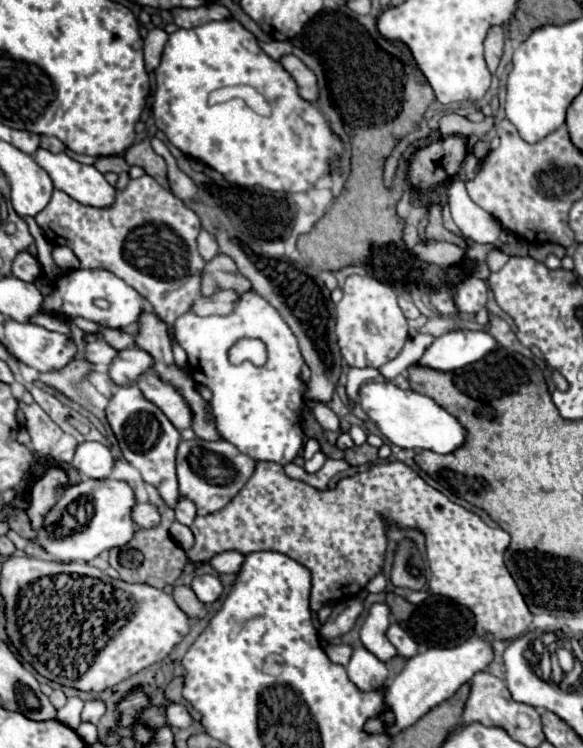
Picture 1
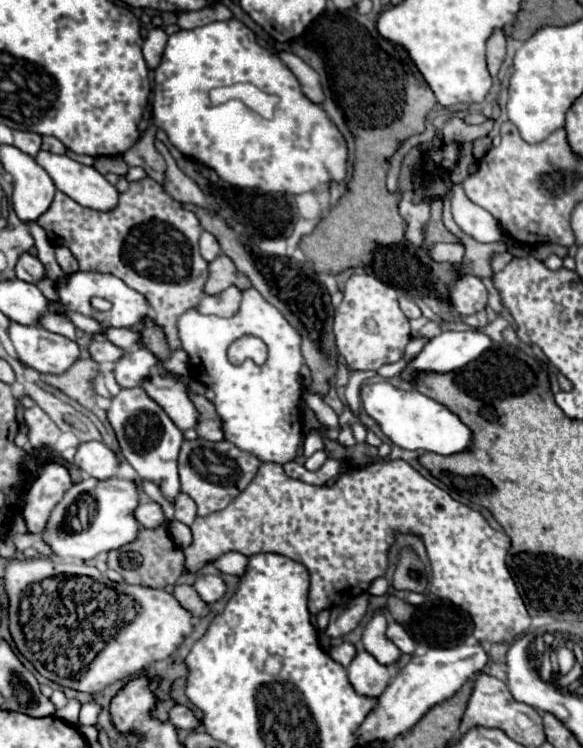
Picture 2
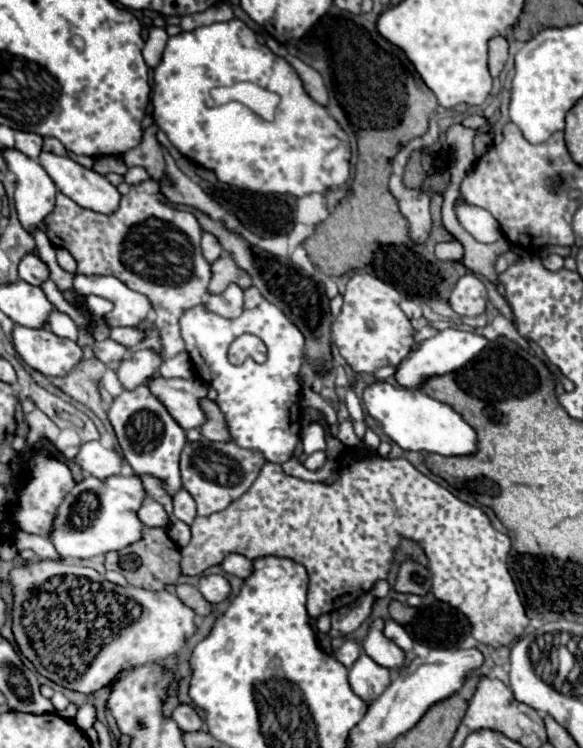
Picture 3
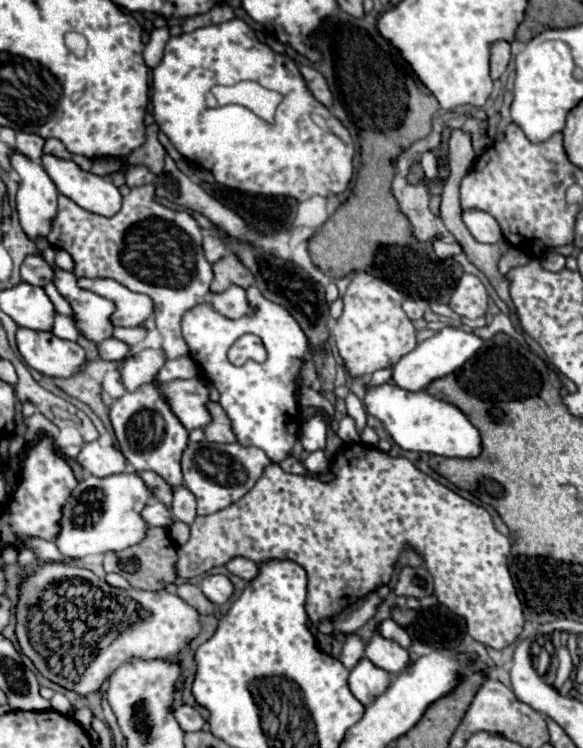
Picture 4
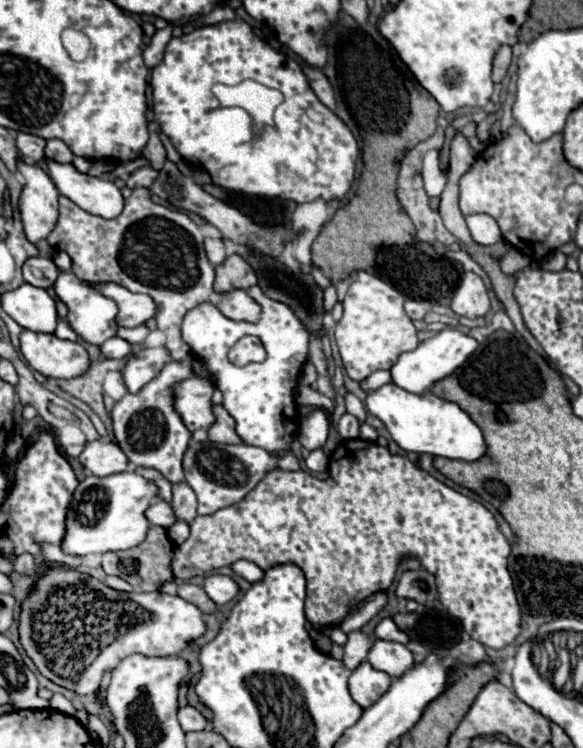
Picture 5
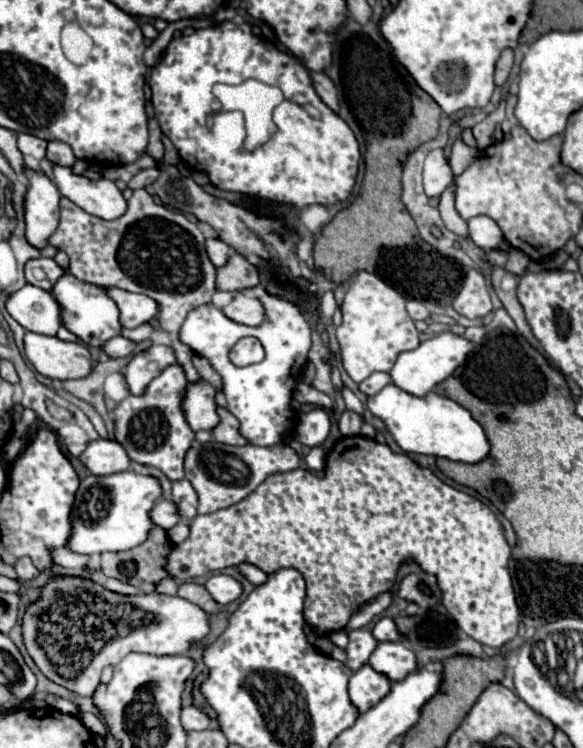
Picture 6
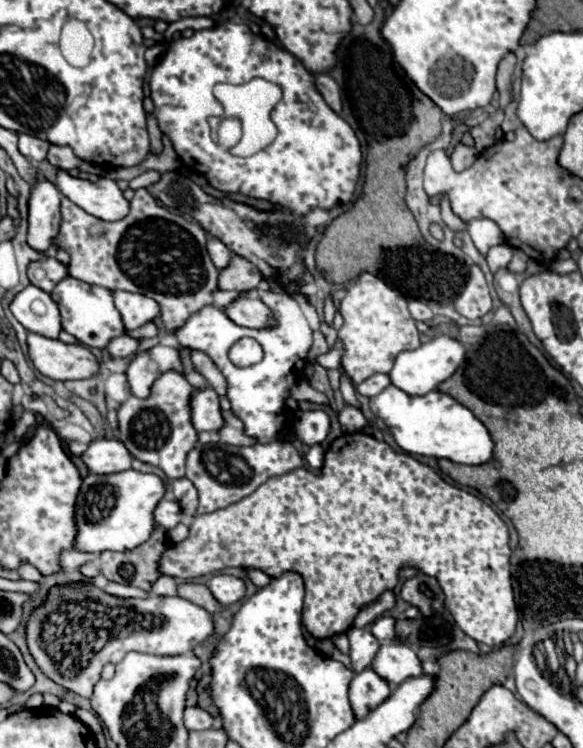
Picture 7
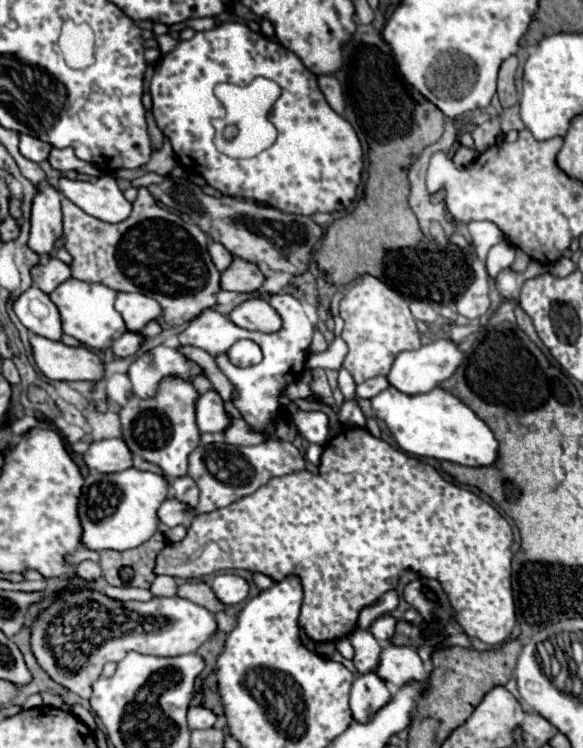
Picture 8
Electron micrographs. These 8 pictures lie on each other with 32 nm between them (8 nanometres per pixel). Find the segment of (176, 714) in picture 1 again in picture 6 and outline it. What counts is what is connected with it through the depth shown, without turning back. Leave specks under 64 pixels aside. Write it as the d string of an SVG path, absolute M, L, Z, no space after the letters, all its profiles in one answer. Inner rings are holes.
M188 706L182 710L182 724L188 732L190 730L206 730L210 726L210 716L196 706Z

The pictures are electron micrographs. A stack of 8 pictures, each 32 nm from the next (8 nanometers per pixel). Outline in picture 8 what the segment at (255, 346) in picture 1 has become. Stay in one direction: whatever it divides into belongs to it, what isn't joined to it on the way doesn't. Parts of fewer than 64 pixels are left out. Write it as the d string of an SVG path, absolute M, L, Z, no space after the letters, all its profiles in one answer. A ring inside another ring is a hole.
M238 340L228 350L228 358L230 358L230 362L234 366L248 368L248 366L254 366L254 364L258 364L262 360L262 350L260 350L258 344L254 344L250 340Z

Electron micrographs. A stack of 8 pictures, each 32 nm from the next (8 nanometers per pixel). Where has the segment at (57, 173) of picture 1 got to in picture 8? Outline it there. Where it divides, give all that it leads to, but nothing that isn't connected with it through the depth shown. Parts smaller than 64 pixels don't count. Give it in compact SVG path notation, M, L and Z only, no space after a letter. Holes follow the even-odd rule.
M100 176L96 182L60 178L60 192L86 214L108 224L124 222L132 212L114 176Z

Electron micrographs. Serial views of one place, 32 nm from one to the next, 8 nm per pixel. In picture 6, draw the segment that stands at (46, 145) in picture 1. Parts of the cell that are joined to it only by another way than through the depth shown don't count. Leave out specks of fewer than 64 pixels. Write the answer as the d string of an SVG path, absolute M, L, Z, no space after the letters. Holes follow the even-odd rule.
M50 142L46 158L56 166L66 166L66 168L72 168L76 164L76 160L78 160L74 156L72 148L68 144L62 144L62 142Z

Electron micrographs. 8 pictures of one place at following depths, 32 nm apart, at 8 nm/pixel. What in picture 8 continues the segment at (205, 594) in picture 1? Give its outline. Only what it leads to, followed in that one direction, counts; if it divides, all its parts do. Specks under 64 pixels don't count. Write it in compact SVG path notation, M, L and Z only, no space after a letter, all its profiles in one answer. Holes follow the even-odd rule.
M220 574L212 580L212 590L224 604L238 604L248 598L250 584L242 576Z

